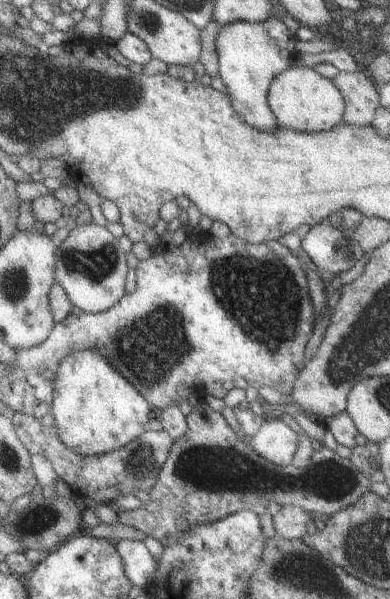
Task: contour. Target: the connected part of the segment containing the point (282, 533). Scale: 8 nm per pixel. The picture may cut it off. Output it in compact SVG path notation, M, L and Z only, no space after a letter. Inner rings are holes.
M280 505L280 510L272 516L273 528L277 536L284 539L301 539L306 533L310 512L295 505Z

